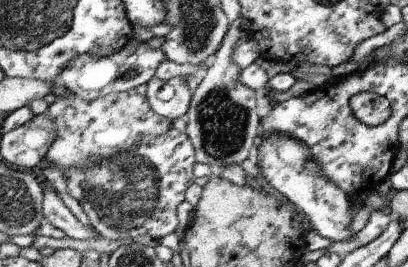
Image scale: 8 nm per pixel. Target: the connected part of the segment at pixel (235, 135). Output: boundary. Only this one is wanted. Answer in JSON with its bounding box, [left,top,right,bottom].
[184,16,260,170]

